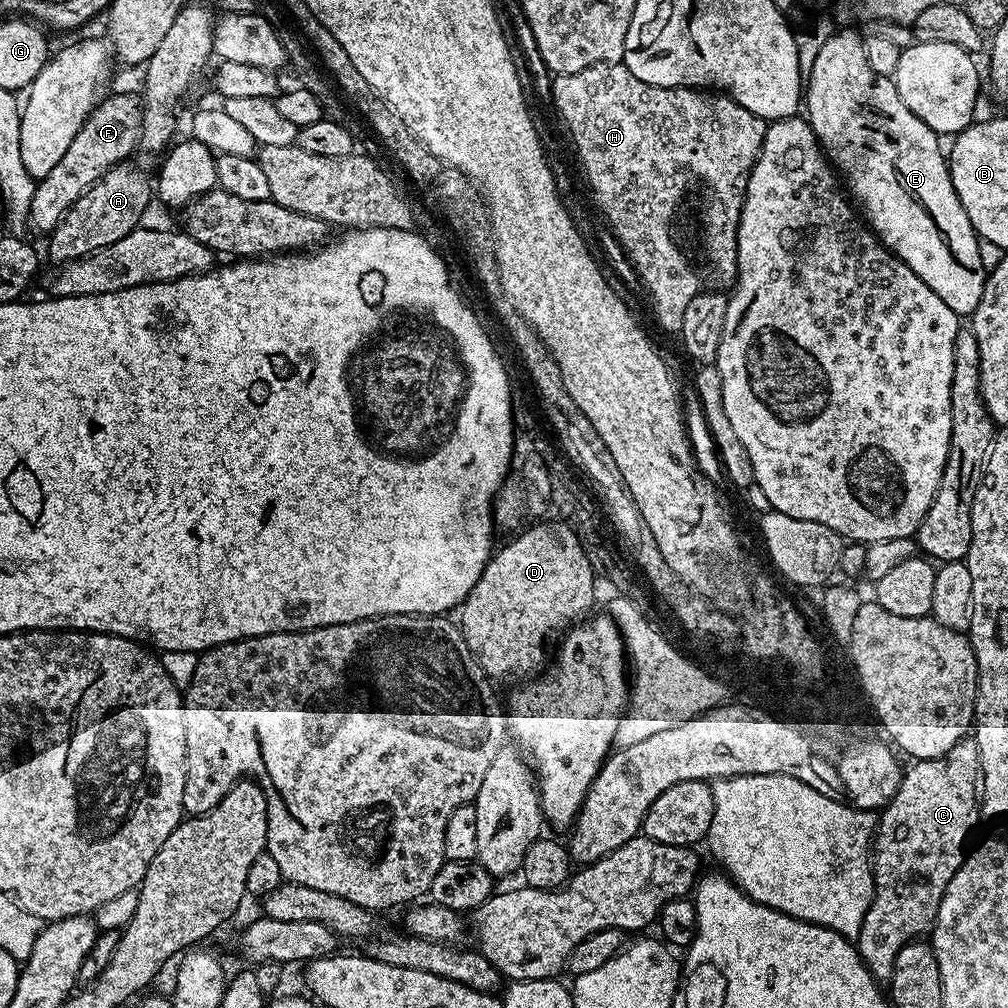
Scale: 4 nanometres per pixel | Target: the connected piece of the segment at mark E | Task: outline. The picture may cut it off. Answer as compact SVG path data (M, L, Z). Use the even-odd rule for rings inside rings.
M836 30L818 50L818 56L814 58L812 71L807 73L806 76L806 80L808 80L808 113L806 113L808 125L814 130L816 139L820 141L825 156L828 157L829 161L834 165L835 171L842 177L843 183L844 180L848 183L849 189L847 188L847 191L851 193L854 200L854 195L856 195L857 201L855 200L855 203L857 205L860 203L864 207L864 212L862 211L863 219L876 233L880 243L892 255L900 259L903 264L910 266L910 270L914 270L914 274L918 274L918 278L922 278L922 282L926 282L926 286L930 286L930 290L934 290L934 294L938 294L938 298L942 298L942 302L946 302L946 306L950 306L950 310L954 310L957 316L961 318L971 317L973 310L976 309L978 302L982 298L986 267L984 268L984 260L980 257L981 241L978 239L975 230L972 229L970 218L966 218L966 210L962 210L962 202L952 185L952 179L948 173L946 152L945 149L940 149L941 137L934 130L930 130L930 126L926 126L926 122L922 122L922 118L918 118L910 110L910 106L906 106L906 102L902 102L902 94L898 94L895 79L879 76L877 72L870 70L870 62L866 62L864 41L865 37L863 35L859 36L856 32L840 32L840 30Z

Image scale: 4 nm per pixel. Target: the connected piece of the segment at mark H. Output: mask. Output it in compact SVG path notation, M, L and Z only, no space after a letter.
M623 62L618 64L591 64L578 74L556 76L552 84L552 100L572 135L572 144L584 163L584 172L588 175L588 184L604 211L610 227L616 231L622 247L628 251L638 275L644 279L648 292L652 295L652 304L656 307L656 320L664 328L679 329L686 314L686 306L705 290L724 290L737 279L736 271L736 235L740 225L740 211L744 205L744 194L748 190L748 176L760 157L760 147L764 141L766 122L763 118L746 110L727 94L713 94L708 90L694 88L663 88L650 86L642 78L634 78Z

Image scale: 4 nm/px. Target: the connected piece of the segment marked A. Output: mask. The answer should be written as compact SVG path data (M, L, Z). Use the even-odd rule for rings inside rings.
M132 162L116 164L106 174L102 174L99 182L92 185L88 191L83 192L78 198L78 202L74 202L68 207L68 212L60 220L60 223L52 229L48 240L48 256L52 262L56 264L65 264L71 260L81 260L82 257L90 255L92 252L102 250L106 246L110 246L114 242L118 242L118 238L126 238L126 234L130 234L135 228L141 227L144 211L148 208L148 203L154 200L154 184L148 176L140 168L135 168Z

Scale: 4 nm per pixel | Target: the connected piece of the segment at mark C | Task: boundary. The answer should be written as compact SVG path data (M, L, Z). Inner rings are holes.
M965 738L949 752L938 758L917 760L903 769L900 785L891 802L879 813L876 835L870 852L872 857L872 881L876 889L870 902L870 910L866 910L866 918L862 922L862 930L854 941L862 962L868 967L868 973L878 982L892 979L894 958L898 958L898 950L923 934L931 933L936 926L938 906L944 897L946 886L950 886L950 878L962 866L969 851L968 839L972 831L980 824L982 817L982 800L978 795L980 780L980 755L975 739Z

